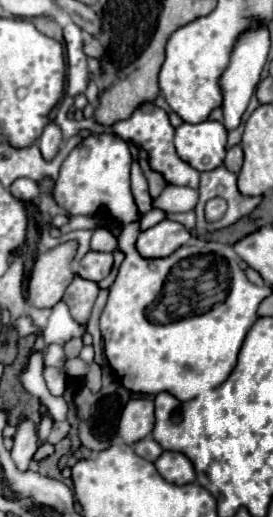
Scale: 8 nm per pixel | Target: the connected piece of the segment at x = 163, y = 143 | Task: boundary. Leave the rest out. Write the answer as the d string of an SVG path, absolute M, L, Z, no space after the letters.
M144 102L140 104L134 114L128 118L128 120L122 120L118 124L112 126L112 132L116 136L120 136L122 140L132 140L134 144L138 144L140 148L144 148L150 156L150 166L152 170L158 170L168 184L174 184L174 186L188 186L188 188L198 188L198 178L200 178L200 172L190 168L190 164L186 164L184 160L178 158L176 154L176 148L174 148L174 128L168 120L168 114L158 108L154 102Z

